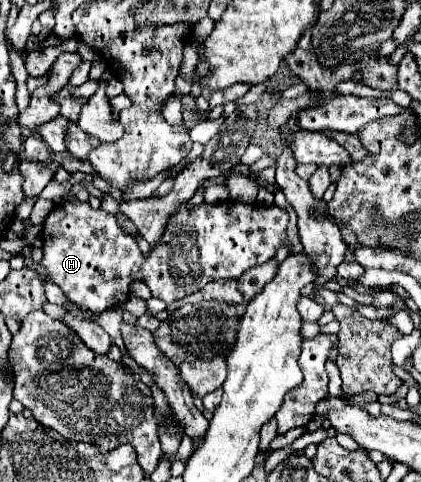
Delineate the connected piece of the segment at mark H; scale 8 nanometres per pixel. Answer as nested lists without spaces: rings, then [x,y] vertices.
[[[68,200],[62,206],[56,206],[44,222],[42,266],[48,270],[50,278],[62,288],[62,292],[76,306],[88,306],[88,310],[94,312],[104,312],[124,304],[128,298],[128,288],[134,280],[148,282],[154,298],[172,304],[174,300],[180,300],[186,294],[194,294],[202,290],[208,282],[214,282],[218,278],[240,278],[244,270],[274,258],[276,248],[280,246],[280,242],[286,240],[286,224],[288,224],[288,214],[278,206],[240,204],[240,202],[202,204],[194,210],[188,210],[188,206],[180,206],[178,214],[170,218],[160,246],[152,248],[150,258],[146,260],[136,240],[120,230],[112,214],[104,210],[92,210],[88,202]]]

